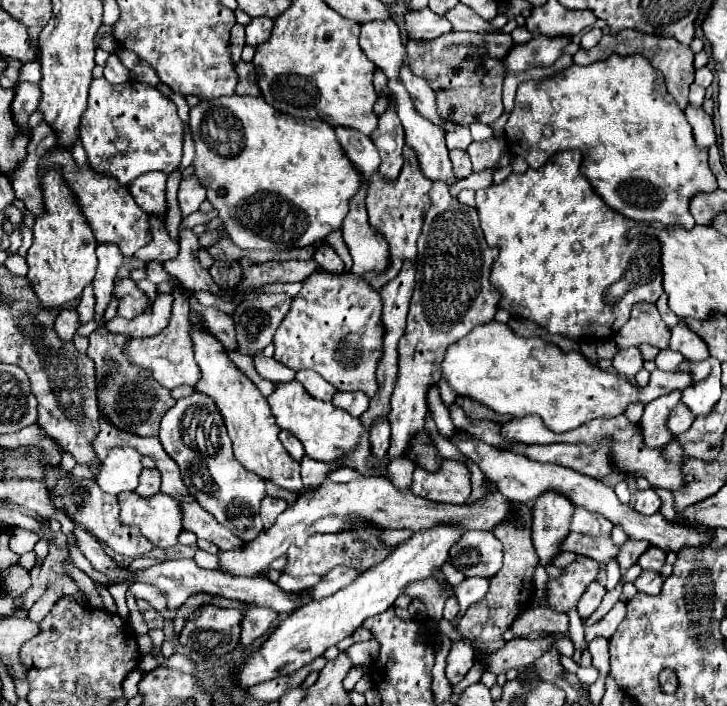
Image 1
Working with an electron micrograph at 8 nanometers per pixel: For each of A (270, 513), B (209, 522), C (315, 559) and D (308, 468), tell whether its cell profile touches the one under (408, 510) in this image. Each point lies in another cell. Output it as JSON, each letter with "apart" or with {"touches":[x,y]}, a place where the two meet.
{"A":{"touches":[276,520]},"B":{"touches":[233,549]},"C":{"touches":[335,532]},"D":{"touches":[318,484]}}

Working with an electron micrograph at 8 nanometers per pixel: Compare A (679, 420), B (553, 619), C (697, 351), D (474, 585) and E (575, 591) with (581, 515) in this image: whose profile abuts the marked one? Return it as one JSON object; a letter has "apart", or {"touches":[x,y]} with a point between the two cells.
{"A":"apart","B":"apart","C":"apart","D":"apart","E":"apart"}

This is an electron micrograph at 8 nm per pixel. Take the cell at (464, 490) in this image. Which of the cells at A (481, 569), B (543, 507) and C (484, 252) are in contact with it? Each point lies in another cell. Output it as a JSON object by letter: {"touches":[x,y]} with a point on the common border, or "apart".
{"A":"apart","B":"apart","C":{"touches":[411,476]}}

